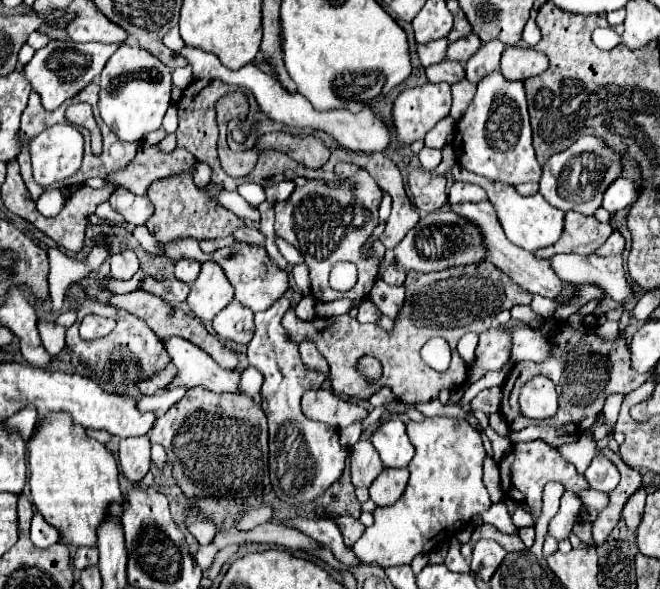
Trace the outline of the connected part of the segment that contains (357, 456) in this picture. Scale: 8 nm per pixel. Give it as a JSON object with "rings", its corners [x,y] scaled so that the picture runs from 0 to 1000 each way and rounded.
{"rings":[[[539,756],[530,769],[530,806],[536,827],[561,827],[567,810],[582,796],[564,756]]]}

